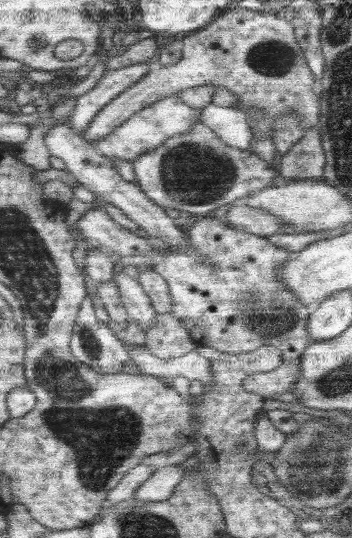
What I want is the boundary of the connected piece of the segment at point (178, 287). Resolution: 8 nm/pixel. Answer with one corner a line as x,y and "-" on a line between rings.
88,210
75,224
86,239
93,239
113,257
147,255
152,258
154,270
170,289
173,300
170,313
198,345
234,355
263,346
276,347
283,356
279,367
244,378
242,386
246,392
271,398
293,388
300,376
302,353
313,343
306,330
312,308
299,302
279,280
283,264
294,253
277,248
265,237
234,227
224,219
207,216
194,218
187,227
188,246
197,256
166,248
156,255
148,239
139,237
135,230
120,226
102,210

